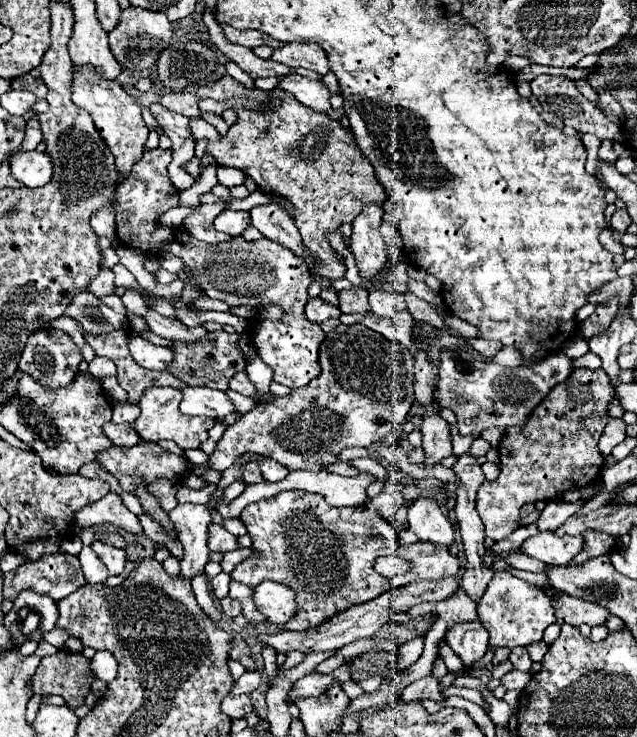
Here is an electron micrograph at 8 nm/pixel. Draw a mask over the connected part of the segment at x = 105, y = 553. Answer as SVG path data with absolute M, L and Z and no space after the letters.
M93 542L91 544L91 550L101 558L101 562L107 566L109 574L113 576L119 576L127 564L127 558L125 558L125 550L121 548L115 548L115 546L109 546L109 544L103 544L103 542Z

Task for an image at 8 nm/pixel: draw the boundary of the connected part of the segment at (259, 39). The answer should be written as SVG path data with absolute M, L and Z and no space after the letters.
M221 26L221 28L223 28L223 34L229 42L245 46L245 48L255 48L255 46L261 46L261 44L271 46L271 48L281 46L279 40L273 40L267 34L261 34L257 30L233 30L233 26Z

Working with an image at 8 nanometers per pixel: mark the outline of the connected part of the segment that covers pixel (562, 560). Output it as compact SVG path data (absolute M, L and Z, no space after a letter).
M539 532L531 538L525 540L525 544L521 544L521 552L535 558L535 560L541 560L545 564L551 564L551 566L569 566L573 556L577 552L581 552L583 548L583 536L563 536L559 538L555 532Z

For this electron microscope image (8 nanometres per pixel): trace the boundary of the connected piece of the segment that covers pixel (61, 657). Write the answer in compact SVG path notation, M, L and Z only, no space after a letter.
M57 650L57 654L41 660L31 678L31 688L35 694L59 694L65 698L65 704L75 710L85 704L85 696L91 692L95 680L89 658Z

